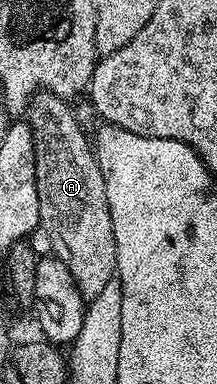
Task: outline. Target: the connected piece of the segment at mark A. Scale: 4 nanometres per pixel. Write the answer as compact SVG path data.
M45 90L34 93L28 104L28 123L34 130L34 165L36 174L36 194L40 198L42 207L41 227L46 228L50 235L50 244L53 255L68 266L76 286L83 298L91 298L100 294L110 279L118 271L118 255L116 254L116 238L114 237L114 223L108 206L106 193L106 176L100 170L98 158L94 154L91 137L86 136L83 125L80 123L75 109L69 108L63 97Z

